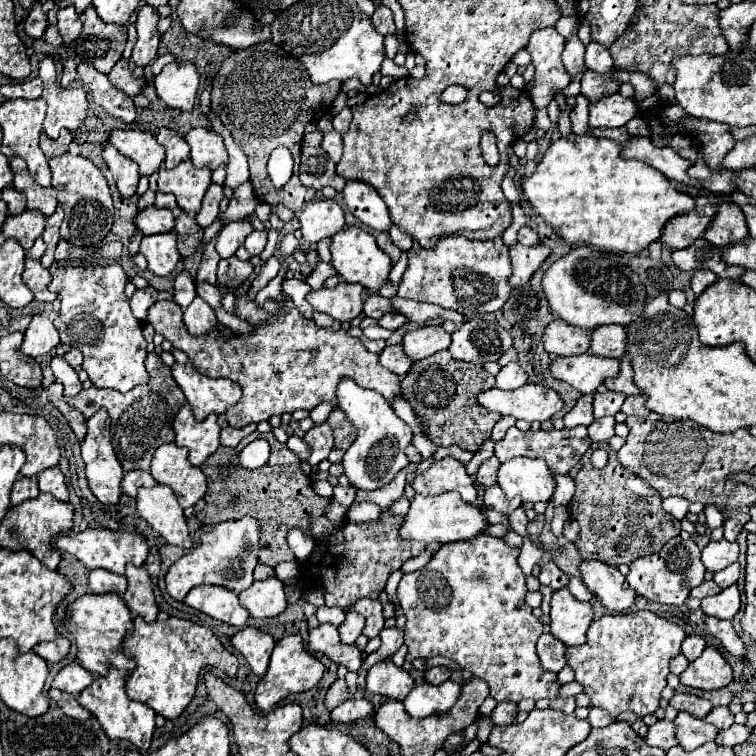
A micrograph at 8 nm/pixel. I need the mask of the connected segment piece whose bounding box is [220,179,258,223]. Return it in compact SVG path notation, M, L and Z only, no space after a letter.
M248 179L246 183L242 183L236 191L234 191L234 197L228 205L228 209L224 213L220 213L220 219L224 219L226 223L228 221L238 221L238 219L244 219L246 215L254 213L258 201L254 197L254 189L252 189L252 181Z

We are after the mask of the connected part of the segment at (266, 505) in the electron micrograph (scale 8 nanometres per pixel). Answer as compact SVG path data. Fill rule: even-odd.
M250 433L245 437L237 447L231 449L230 447L220 446L218 451L206 459L206 463L202 463L202 473L206 475L208 481L208 491L206 491L206 507L196 513L196 517L204 523L204 525L216 525L222 521L238 521L240 517L254 517L258 519L258 525L262 527L262 543L260 543L260 563L276 567L282 561L292 561L294 553L290 551L288 543L286 543L286 535L290 531L290 527L298 527L300 531L310 533L312 523L324 513L324 509L330 505L330 497L320 497L308 475L304 475L304 471L300 469L300 459L296 457L296 453L292 453L284 443L276 441L276 437L272 433ZM254 439L266 439L272 447L270 459L264 467L248 471L248 469L238 469L232 471L226 479L220 479L218 475L218 467L222 463L229 461L244 447L254 441ZM232 497L238 497L240 503L232 509L228 509L228 501Z

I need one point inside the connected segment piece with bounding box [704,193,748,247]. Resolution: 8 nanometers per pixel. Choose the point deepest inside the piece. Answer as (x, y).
(728, 226)

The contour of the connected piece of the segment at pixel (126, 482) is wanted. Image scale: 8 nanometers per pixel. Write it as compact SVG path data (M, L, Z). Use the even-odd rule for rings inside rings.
M130 471L122 479L122 491L130 497L136 497L136 491L140 487L154 487L156 481L148 471Z

